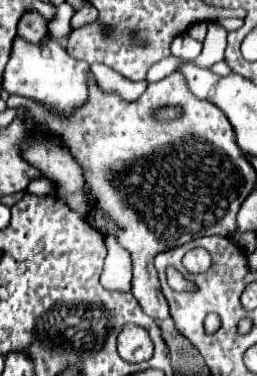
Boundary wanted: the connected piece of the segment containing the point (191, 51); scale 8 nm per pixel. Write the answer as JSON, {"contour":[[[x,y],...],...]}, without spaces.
{"contour":[[[174,37],[174,41],[170,43],[170,51],[174,57],[182,57],[182,59],[196,59],[202,51],[202,43],[194,41],[192,37]]]}

